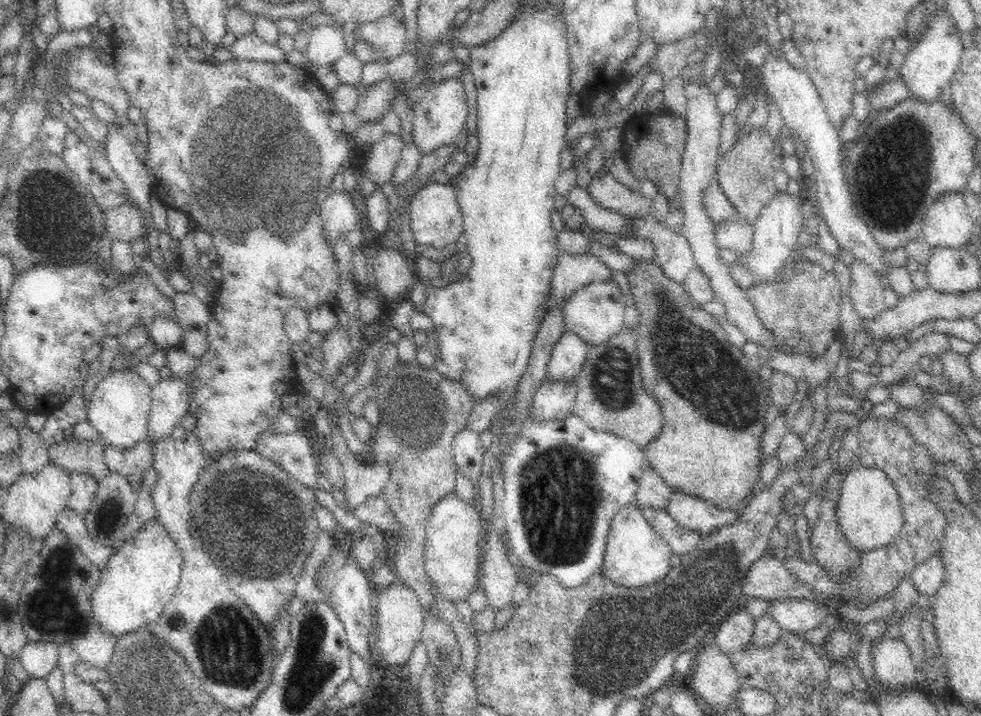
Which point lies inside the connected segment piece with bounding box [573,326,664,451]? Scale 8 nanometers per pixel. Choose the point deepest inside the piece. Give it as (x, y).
(611, 398)

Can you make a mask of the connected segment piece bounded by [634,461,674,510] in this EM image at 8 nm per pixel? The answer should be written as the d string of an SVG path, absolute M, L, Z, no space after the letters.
M648 461L643 463L639 486L635 495L636 506L643 508L665 509L668 498L674 490L668 487Z

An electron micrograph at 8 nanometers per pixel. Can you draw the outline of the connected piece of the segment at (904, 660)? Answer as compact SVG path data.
M880 637L873 643L874 677L886 688L918 687L916 667L907 644L901 639Z

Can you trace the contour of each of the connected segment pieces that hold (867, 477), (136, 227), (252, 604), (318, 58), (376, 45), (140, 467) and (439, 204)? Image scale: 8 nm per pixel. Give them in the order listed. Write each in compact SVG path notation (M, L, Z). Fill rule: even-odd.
M854 466L844 480L837 508L838 524L847 541L860 550L882 550L899 535L903 510L894 483L881 468Z
M122 202L114 208L102 210L102 218L112 239L134 240L140 235L146 235L143 216L131 202Z
M255 448L250 450L230 450L230 452L224 452L224 454L220 454L220 456L211 459L209 465L203 470L198 484L194 486L194 492L192 492L192 496L189 498L189 507L192 522L197 525L196 534L198 534L199 538L202 538L204 551L208 553L212 564L215 564L226 577L232 592L241 602L246 603L250 607L250 610L252 610L258 620L263 622L264 626L269 627L286 607L288 607L290 599L295 595L296 583L304 568L304 563L313 551L319 531L316 513L314 513L317 505L317 496L314 489L290 479L290 476L280 468L279 464L264 458Z
M342 23L318 25L308 35L307 59L316 66L332 69L345 53Z
M401 4L392 10L390 16L360 26L360 39L372 46L380 62L393 60L403 53L407 37Z
M146 438L130 448L105 445L103 453L109 470L127 478L138 492L151 465L152 448L152 443Z
M434 181L425 184L412 199L409 214L417 244L428 246L431 253L439 248L452 247L463 233L463 216L458 206L452 184L446 185Z

